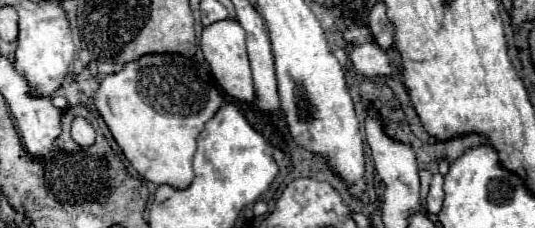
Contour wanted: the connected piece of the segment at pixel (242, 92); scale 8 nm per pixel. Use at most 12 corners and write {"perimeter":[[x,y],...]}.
{"perimeter":[[205,27],[201,49],[219,87],[253,103],[243,27]]}

